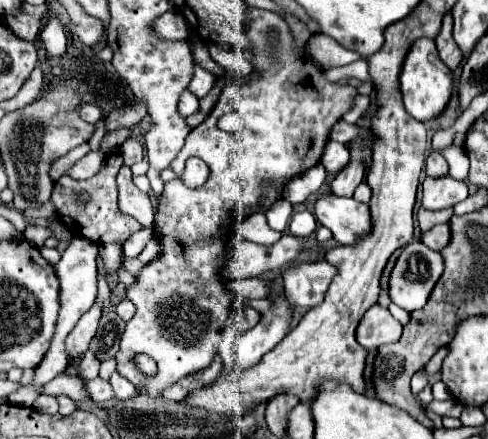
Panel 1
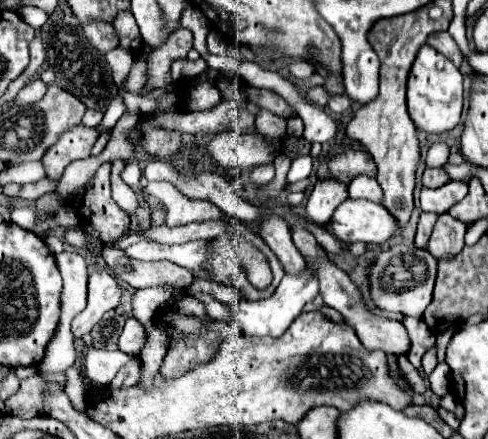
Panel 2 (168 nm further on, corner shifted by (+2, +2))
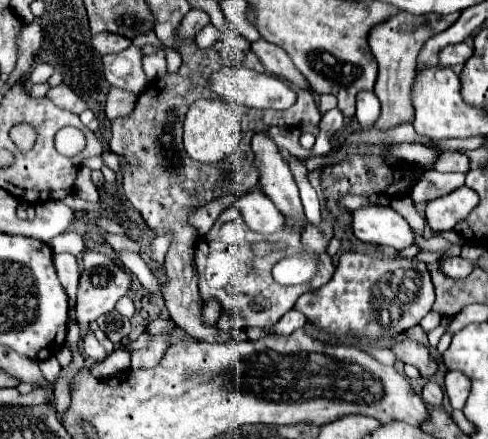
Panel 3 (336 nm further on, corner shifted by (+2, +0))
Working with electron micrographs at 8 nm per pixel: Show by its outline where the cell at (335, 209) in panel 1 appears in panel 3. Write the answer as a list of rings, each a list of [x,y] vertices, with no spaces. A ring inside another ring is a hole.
[[[365,205],[351,213],[353,235],[365,243],[381,243],[403,251],[415,243],[409,223],[391,207]]]

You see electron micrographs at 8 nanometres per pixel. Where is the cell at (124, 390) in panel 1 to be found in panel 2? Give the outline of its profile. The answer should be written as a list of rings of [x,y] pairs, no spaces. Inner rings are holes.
[[[89,347],[85,355],[85,375],[93,383],[107,385],[127,361],[131,361],[131,357],[123,351],[107,351],[107,349]]]

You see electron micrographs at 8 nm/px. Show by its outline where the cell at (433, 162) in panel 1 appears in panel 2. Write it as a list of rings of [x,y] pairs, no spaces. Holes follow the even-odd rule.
[[[435,167],[435,169],[425,169],[423,179],[421,179],[423,187],[429,187],[429,189],[441,187],[441,185],[445,185],[445,183],[449,183],[449,181],[451,181],[451,177],[449,177],[449,175],[447,175],[441,167]]]

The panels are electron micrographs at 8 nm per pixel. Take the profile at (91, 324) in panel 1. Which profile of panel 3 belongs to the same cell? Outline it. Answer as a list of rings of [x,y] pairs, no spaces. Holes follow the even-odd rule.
[[[87,251],[83,257],[83,271],[81,271],[81,283],[79,283],[79,293],[77,293],[77,323],[87,325],[95,321],[101,315],[107,315],[113,311],[115,303],[119,297],[123,297],[129,289],[131,277],[125,273],[121,267],[117,267],[107,255],[99,251]]]

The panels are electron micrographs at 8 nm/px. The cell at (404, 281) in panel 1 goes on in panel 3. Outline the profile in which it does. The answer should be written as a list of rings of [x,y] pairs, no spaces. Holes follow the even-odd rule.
[[[343,253],[339,257],[337,273],[331,281],[315,291],[303,293],[295,309],[301,311],[307,321],[327,329],[333,337],[397,337],[431,311],[435,303],[435,291],[429,269],[419,259],[377,257],[363,253]]]

